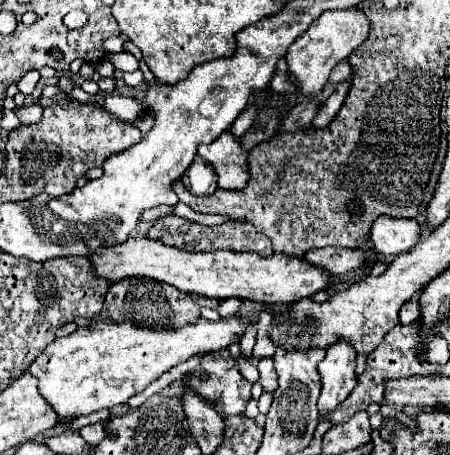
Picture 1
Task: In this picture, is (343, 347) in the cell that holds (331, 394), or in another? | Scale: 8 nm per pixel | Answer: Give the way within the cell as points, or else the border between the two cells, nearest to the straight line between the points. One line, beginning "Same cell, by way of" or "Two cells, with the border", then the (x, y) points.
Same cell, by way of (338, 368)

